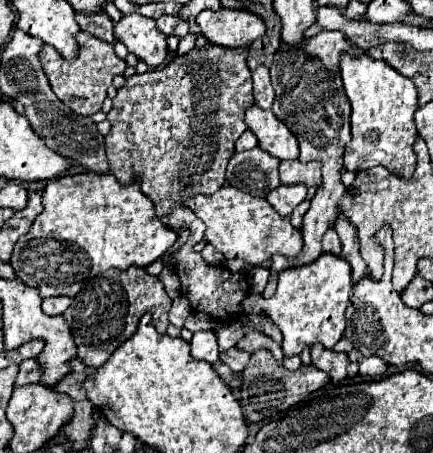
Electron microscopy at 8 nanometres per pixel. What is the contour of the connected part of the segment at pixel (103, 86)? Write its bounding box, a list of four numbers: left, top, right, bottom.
[39,31,127,115]

